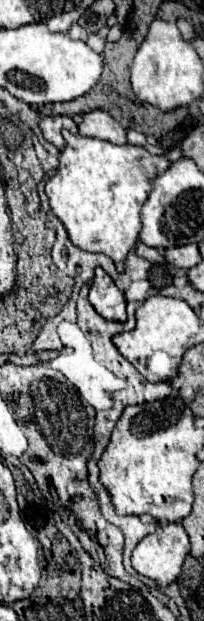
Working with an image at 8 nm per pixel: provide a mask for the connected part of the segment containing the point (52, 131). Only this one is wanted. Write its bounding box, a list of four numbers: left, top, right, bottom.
[40,116,78,148]

